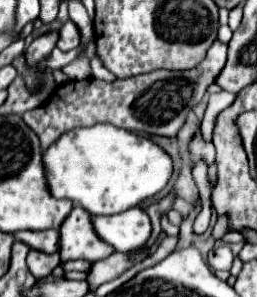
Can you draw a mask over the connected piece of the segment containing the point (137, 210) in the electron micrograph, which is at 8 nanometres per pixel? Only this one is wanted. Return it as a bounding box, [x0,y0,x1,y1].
[92,207,152,251]

